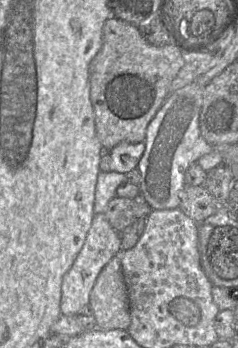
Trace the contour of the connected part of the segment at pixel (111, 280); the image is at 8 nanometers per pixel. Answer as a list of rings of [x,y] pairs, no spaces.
[[[119,255],[113,257],[98,275],[90,293],[89,307],[96,319],[96,329],[129,328],[129,301]]]

